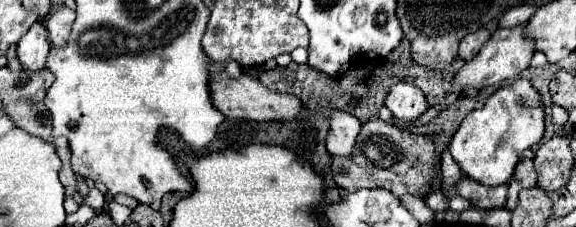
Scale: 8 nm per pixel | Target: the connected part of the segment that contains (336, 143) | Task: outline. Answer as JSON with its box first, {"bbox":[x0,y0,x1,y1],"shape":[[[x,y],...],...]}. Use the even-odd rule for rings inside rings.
{"bbox":[327,109,361,155],"shape":[[[329,109],[327,151],[331,155],[349,155],[359,135],[359,129],[361,129],[361,123],[351,113]]]}

